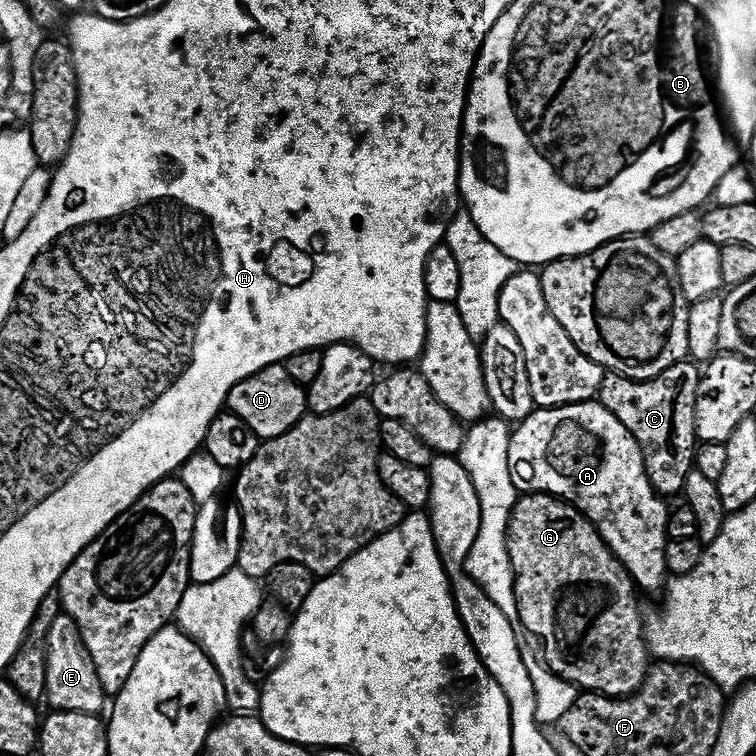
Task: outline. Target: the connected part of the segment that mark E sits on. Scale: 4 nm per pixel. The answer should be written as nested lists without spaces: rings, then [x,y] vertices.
[[[66,614],[53,615],[49,620],[52,621],[46,624],[46,700],[52,703],[53,709],[61,712],[103,713],[106,693],[102,682],[98,682],[94,662],[88,657],[79,626]]]

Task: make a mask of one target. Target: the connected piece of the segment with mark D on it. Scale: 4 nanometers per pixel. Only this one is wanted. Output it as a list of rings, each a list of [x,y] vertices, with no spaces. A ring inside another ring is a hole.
[[[283,363],[271,364],[239,382],[228,391],[227,411],[233,412],[261,441],[282,435],[306,416],[306,392],[290,374],[286,374]]]

